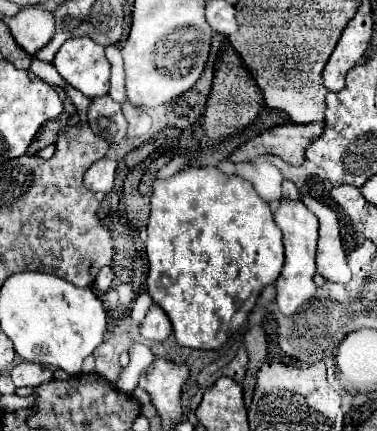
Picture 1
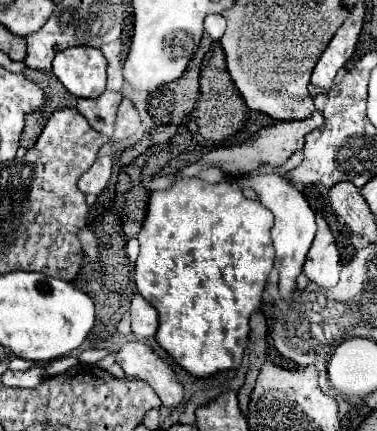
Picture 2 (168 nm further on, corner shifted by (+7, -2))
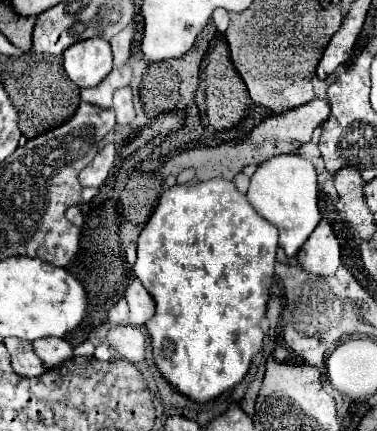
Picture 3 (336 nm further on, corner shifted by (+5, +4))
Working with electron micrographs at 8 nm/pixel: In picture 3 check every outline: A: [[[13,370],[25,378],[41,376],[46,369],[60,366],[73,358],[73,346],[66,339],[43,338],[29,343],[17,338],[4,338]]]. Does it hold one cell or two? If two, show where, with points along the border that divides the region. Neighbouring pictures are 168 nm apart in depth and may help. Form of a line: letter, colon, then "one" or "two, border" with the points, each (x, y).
A: two, border (32, 343), (32, 351), (46, 368)

